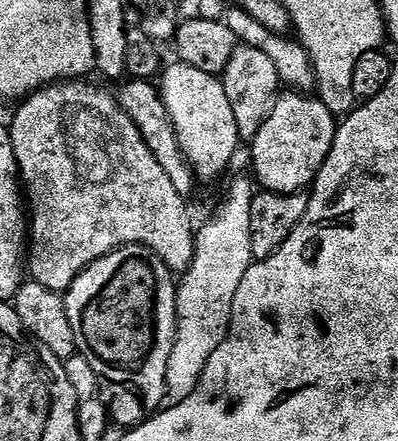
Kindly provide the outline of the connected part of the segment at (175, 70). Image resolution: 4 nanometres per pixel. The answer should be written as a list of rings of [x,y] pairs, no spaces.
[[[181,63],[167,64],[160,77],[162,98],[168,107],[168,115],[178,132],[180,147],[184,155],[194,167],[195,174],[206,181],[218,177],[234,161],[238,153],[240,138],[236,127],[236,115],[232,115],[232,103],[228,103],[228,95],[224,95],[224,87],[218,77],[208,75],[204,71],[196,71],[196,67]]]

